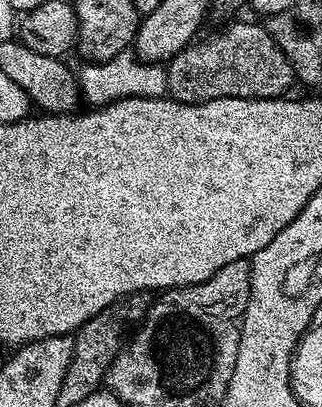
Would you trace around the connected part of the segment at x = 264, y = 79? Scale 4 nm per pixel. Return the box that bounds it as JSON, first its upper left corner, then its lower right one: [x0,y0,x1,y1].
[165,23,295,104]

